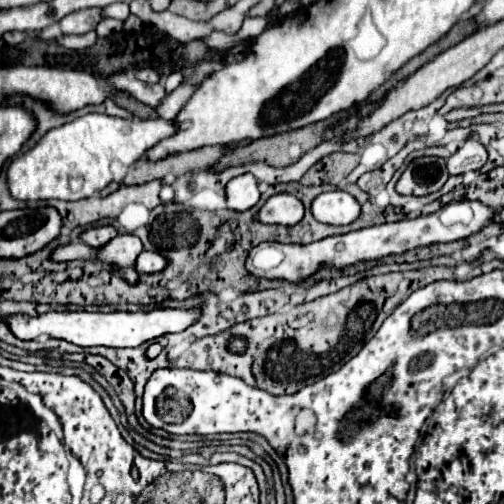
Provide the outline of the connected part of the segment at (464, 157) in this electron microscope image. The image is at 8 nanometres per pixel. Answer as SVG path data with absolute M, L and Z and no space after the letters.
M468 138L456 150L456 154L452 154L448 158L448 172L450 174L464 174L468 170L480 170L486 164L486 160L488 160L486 148L476 138Z

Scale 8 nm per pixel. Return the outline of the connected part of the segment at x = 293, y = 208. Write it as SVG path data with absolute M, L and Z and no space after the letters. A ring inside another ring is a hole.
M276 194L272 196L258 214L258 220L264 224L280 224L294 226L302 220L304 204L292 194Z

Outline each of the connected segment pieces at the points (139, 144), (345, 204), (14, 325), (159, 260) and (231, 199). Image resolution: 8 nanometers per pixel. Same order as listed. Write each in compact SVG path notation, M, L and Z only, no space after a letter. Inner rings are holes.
M86 114L68 124L48 130L34 148L16 156L8 170L8 190L16 200L82 200L90 198L102 188L106 188L114 180L122 180L126 176L126 167L134 164L148 148L152 148L162 138L168 138L176 132L176 124L172 120L148 118L148 120L124 120L108 114ZM82 178L82 186L72 192L70 180Z
M344 190L324 192L312 202L312 214L318 222L332 226L352 224L360 216L360 202Z
M162 308L162 310L150 310L150 312L48 312L42 316L10 316L8 326L10 330L22 338L32 340L40 334L48 334L52 338L62 338L72 344L80 346L114 346L114 348L132 348L140 346L148 340L156 340L162 334L170 332L182 332L190 324L198 320L198 310L178 310L178 308Z
M142 252L136 260L136 270L140 274L152 274L152 272L162 272L166 268L166 258L162 254L154 252Z
M252 174L232 178L226 186L226 200L228 200L228 208L236 212L246 212L252 206L256 206L260 200L256 178Z

